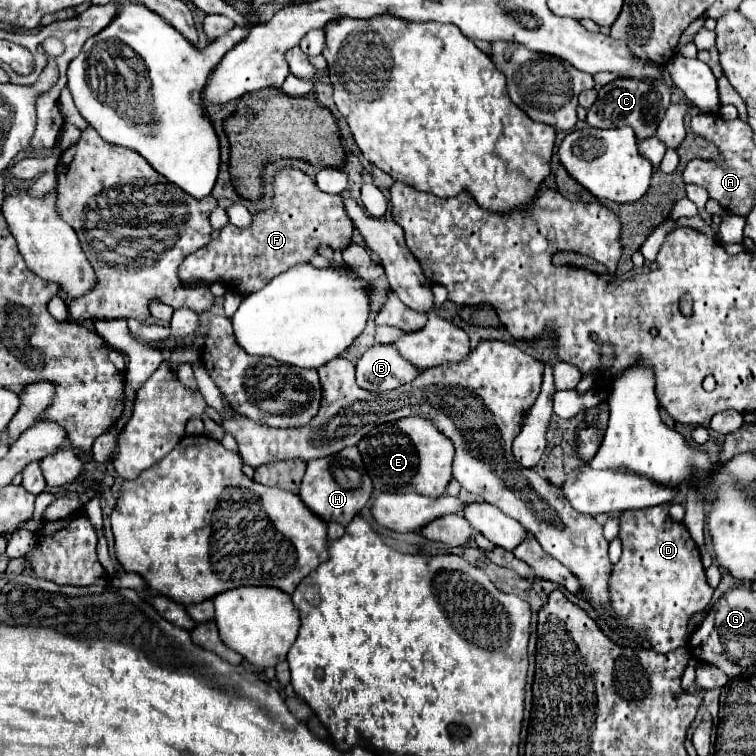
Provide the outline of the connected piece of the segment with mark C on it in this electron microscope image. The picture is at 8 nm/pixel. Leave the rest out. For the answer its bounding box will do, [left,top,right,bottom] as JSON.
[588,79,670,139]

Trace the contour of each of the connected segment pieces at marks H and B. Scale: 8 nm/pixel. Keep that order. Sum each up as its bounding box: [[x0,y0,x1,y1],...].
[[300,447,372,525],[356,345,422,391]]

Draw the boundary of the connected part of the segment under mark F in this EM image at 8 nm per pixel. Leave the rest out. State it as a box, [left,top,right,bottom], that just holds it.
[180,169,354,293]

